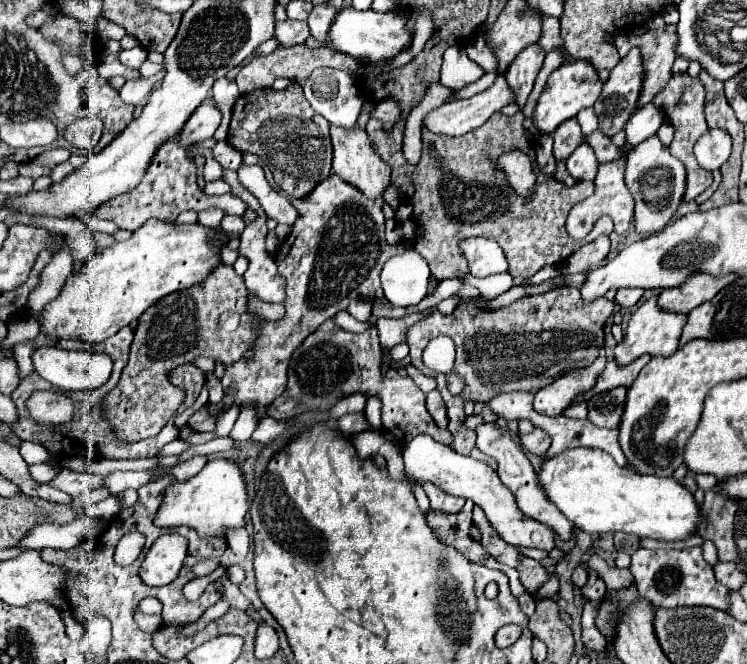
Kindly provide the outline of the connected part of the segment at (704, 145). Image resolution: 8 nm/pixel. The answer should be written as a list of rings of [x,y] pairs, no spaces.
[[[709,129],[695,143],[695,159],[707,171],[719,169],[729,159],[729,155],[731,137],[723,129]]]

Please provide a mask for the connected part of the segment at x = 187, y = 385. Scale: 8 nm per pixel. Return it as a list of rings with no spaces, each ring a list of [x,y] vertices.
[[[185,363],[185,365],[179,365],[179,367],[175,367],[175,369],[169,372],[168,378],[174,386],[181,387],[185,391],[185,401],[179,407],[179,413],[181,413],[187,407],[191,407],[195,403],[195,399],[199,397],[201,387],[205,383],[203,371],[193,367],[191,363]]]

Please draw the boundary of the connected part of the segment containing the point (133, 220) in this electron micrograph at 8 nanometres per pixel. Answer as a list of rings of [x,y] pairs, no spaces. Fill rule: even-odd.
[[[175,135],[175,139],[169,139],[167,143],[161,145],[157,155],[153,157],[153,163],[151,163],[147,175],[133,191],[103,203],[97,211],[93,211],[93,215],[103,217],[103,219],[111,219],[120,229],[129,231],[139,229],[149,219],[175,221],[179,217],[179,213],[187,211],[187,209],[201,211],[201,209],[209,209],[209,207],[219,207],[227,215],[243,217],[247,211],[247,205],[239,197],[231,195],[231,193],[219,195],[219,197],[209,197],[205,193],[201,193],[201,189],[197,187],[195,163],[193,163],[193,159],[187,157],[187,149],[179,147],[177,139],[179,139],[179,135]]]

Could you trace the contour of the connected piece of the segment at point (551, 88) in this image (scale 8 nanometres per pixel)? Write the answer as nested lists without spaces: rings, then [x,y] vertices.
[[[579,59],[575,63],[563,63],[559,69],[555,69],[549,75],[545,89],[537,99],[537,105],[533,111],[535,129],[539,133],[551,135],[563,121],[575,117],[585,107],[593,107],[593,103],[597,101],[597,97],[601,93],[601,87],[603,87],[603,83],[597,79],[597,73],[589,61]]]

